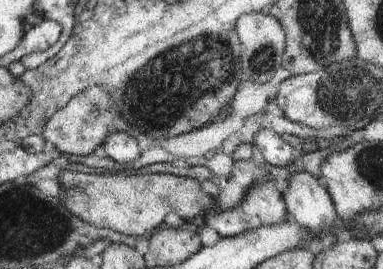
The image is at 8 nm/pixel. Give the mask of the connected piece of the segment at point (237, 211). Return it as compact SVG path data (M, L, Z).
M268 179L268 181L252 185L248 189L246 197L234 209L226 209L226 211L213 209L205 217L206 226L215 229L223 238L230 238L245 231L284 223L289 217L289 213L286 209L282 193L276 188L275 182L272 179Z

